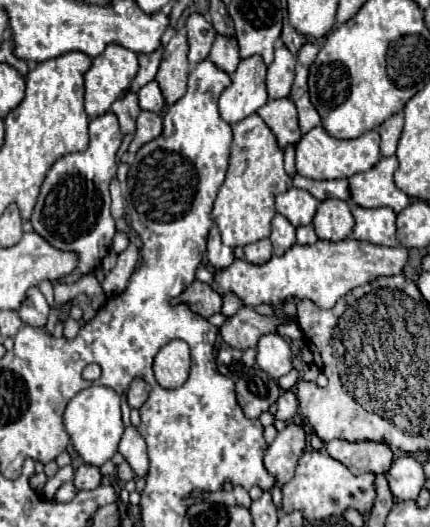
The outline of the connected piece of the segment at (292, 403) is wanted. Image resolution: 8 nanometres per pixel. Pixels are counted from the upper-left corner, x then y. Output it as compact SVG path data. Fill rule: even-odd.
M292 390L284 392L276 404L278 404L278 412L276 412L278 420L292 420L298 414L298 400Z

